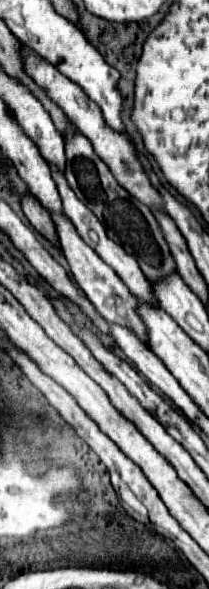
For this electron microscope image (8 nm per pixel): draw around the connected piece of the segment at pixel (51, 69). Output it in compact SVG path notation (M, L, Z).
M21 46L19 54L21 54L21 60L23 60L25 74L29 74L29 78L33 78L33 82L35 82L39 88L43 88L45 94L65 112L65 116L71 120L71 124L75 124L77 130L79 130L81 134L85 134L85 136L91 140L91 144L93 144L97 156L111 168L111 172L113 172L113 176L117 178L117 182L121 182L121 186L123 186L129 194L133 194L137 200L141 200L143 204L147 204L147 206L161 206L161 196L157 194L157 190L151 188L147 176L141 174L143 170L141 170L141 164L135 160L135 148L133 148L133 144L129 142L129 138L125 138L123 134L117 134L115 130L111 130L111 128L105 124L103 114L101 114L101 110L95 106L95 102L91 102L91 100L83 94L83 90L81 90L77 84L73 84L69 78L65 78L53 64L45 62L37 52L29 50L27 46Z

